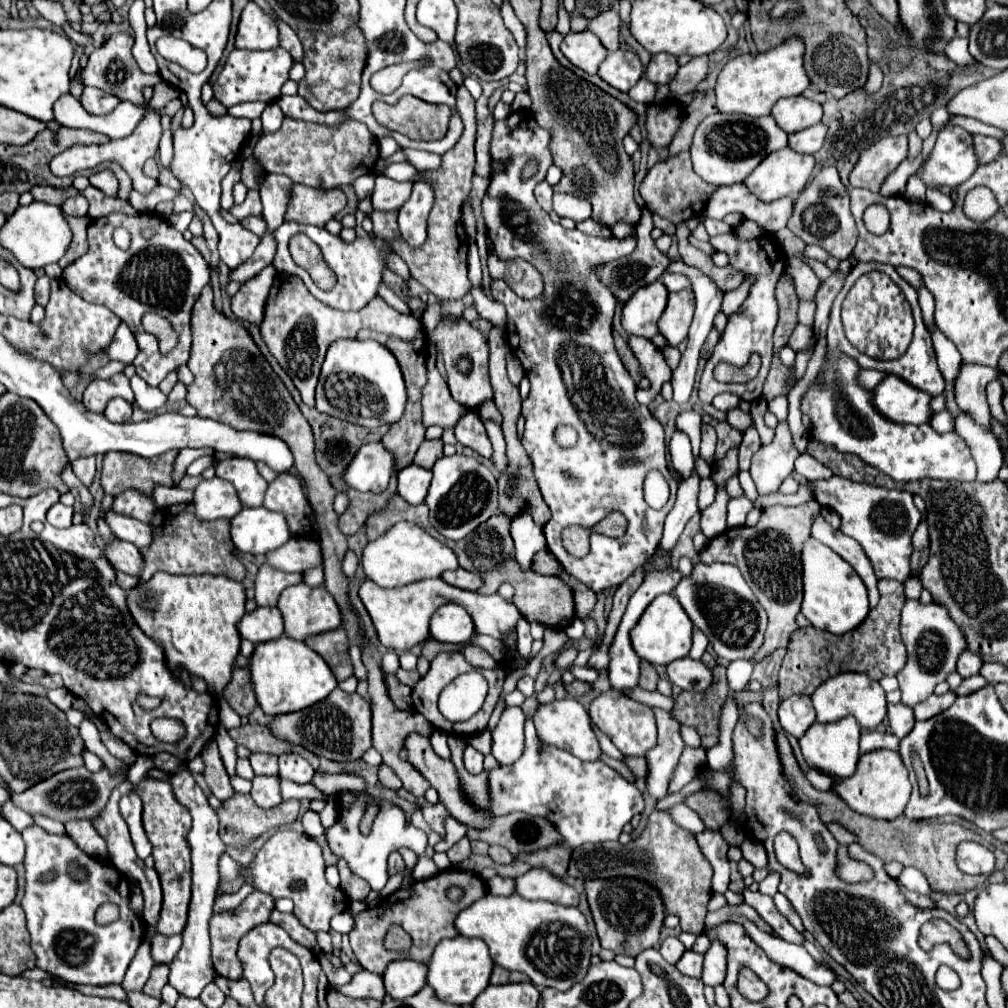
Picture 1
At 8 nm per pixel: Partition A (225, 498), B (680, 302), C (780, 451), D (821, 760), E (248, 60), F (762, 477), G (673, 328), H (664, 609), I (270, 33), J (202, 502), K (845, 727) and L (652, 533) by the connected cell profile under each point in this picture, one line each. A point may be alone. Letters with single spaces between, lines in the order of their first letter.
A J
B G
C F
D K
E
H
I
L

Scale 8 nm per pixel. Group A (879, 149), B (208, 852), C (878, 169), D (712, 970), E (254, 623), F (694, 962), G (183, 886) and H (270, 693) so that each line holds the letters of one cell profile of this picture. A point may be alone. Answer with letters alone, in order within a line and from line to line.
A C
B
D
E
F
G
H

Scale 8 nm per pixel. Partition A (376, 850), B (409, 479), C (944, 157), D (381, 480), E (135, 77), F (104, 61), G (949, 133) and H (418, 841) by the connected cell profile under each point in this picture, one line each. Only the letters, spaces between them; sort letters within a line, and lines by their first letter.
A H
B
C G
D
E F

